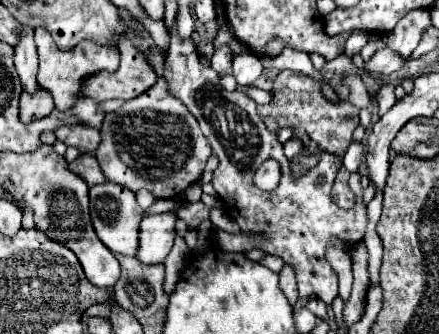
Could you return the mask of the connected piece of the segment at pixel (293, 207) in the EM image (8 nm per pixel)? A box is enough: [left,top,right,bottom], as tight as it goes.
[164,27,368,305]

